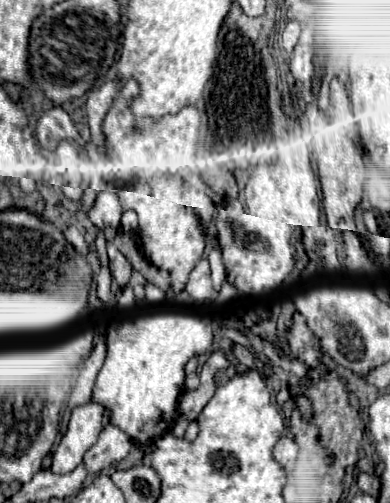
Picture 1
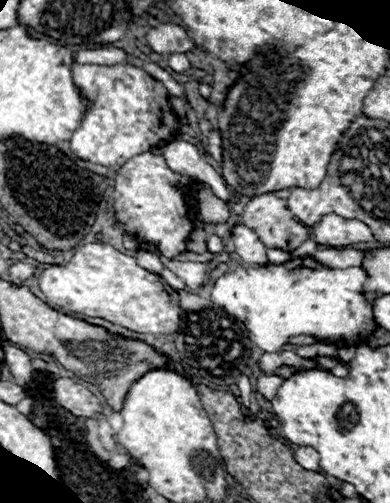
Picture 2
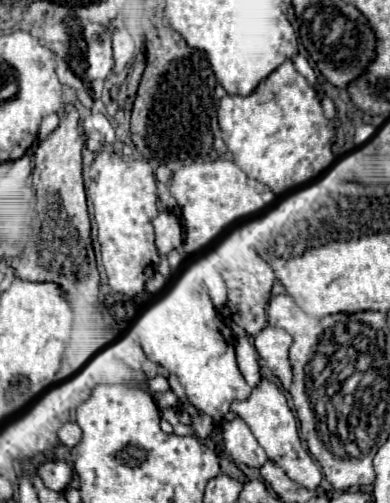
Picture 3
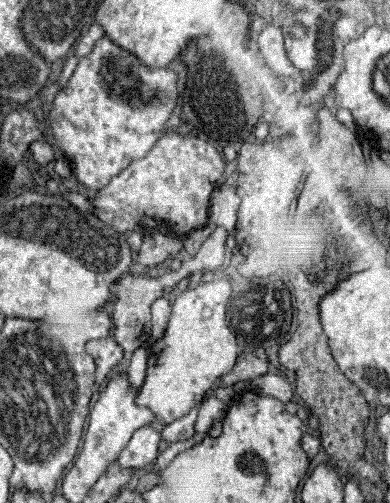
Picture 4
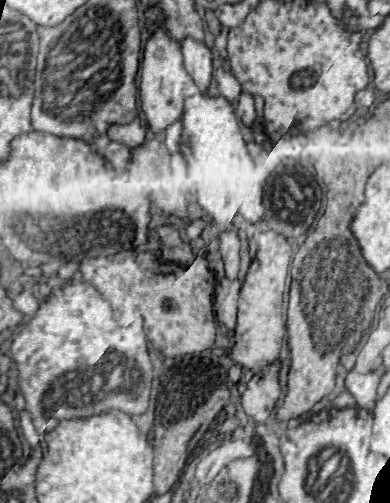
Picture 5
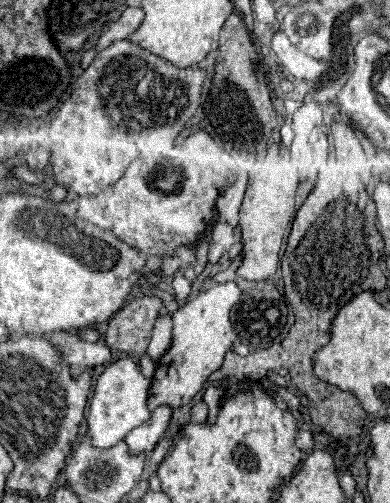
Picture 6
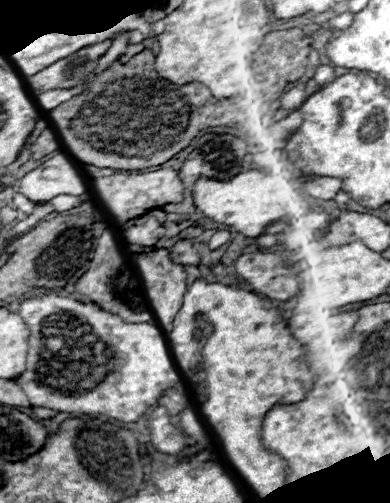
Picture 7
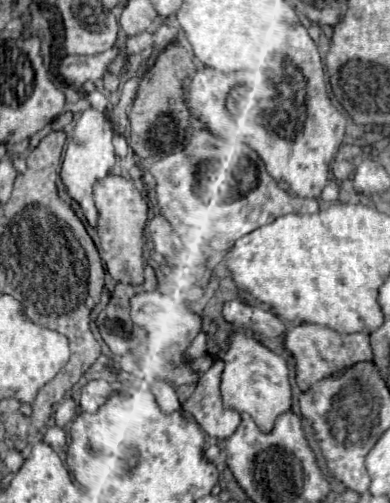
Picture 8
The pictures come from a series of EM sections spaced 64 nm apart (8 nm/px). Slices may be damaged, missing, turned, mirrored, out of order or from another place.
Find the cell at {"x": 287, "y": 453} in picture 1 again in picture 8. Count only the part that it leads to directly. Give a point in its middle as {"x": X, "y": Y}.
{"x": 57, "y": 438}

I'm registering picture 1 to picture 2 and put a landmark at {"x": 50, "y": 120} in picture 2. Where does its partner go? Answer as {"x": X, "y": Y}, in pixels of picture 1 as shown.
{"x": 189, "y": 72}

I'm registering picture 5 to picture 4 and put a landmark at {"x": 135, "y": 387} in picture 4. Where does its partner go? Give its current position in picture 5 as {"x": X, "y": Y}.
{"x": 175, "y": 108}

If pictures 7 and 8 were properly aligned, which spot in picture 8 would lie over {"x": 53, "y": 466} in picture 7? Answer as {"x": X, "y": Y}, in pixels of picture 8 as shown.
{"x": 369, "y": 32}

